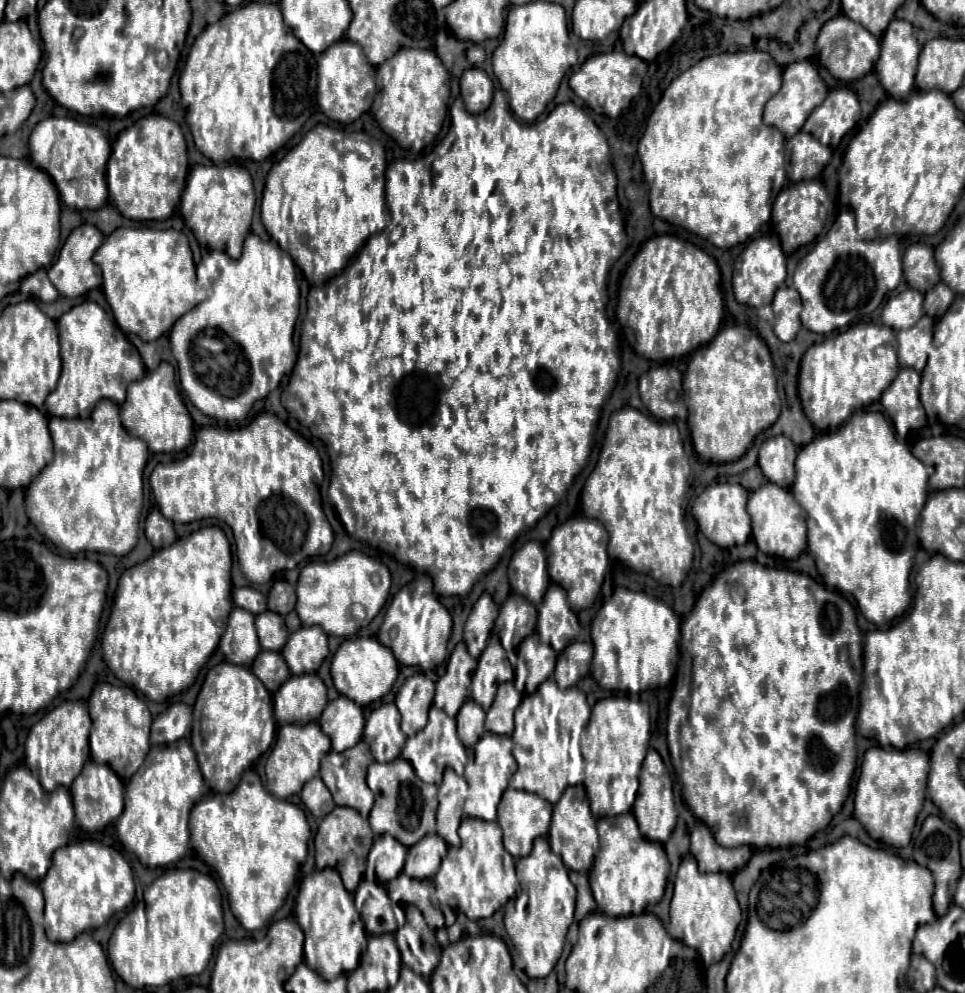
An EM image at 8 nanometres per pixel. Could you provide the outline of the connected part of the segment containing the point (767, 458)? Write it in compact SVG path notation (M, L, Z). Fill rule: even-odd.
M775 436L763 442L759 450L759 468L765 478L773 484L789 488L795 478L793 462L797 456L797 448L787 436Z

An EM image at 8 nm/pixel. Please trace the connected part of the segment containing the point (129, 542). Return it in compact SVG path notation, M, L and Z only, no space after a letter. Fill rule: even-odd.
M111 400L99 402L87 420L51 416L49 432L55 444L55 456L29 484L25 496L25 508L31 524L39 534L49 538L61 552L67 554L83 550L115 556L129 554L137 544L139 532L139 514L143 506L143 468L149 458L147 444L141 438L127 434L119 418L119 406Z

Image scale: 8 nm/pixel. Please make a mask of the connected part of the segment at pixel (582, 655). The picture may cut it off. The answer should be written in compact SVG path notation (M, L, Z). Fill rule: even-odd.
M571 642L563 654L557 658L557 666L553 672L559 688L575 686L581 678L589 674L589 664L593 658L593 646L589 642Z

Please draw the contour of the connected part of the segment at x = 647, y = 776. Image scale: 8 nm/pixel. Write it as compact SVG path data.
M649 750L641 767L639 789L633 804L633 814L639 822L639 832L653 840L665 844L675 828L677 812L675 808L661 808L663 804L663 776L665 764L657 750Z

